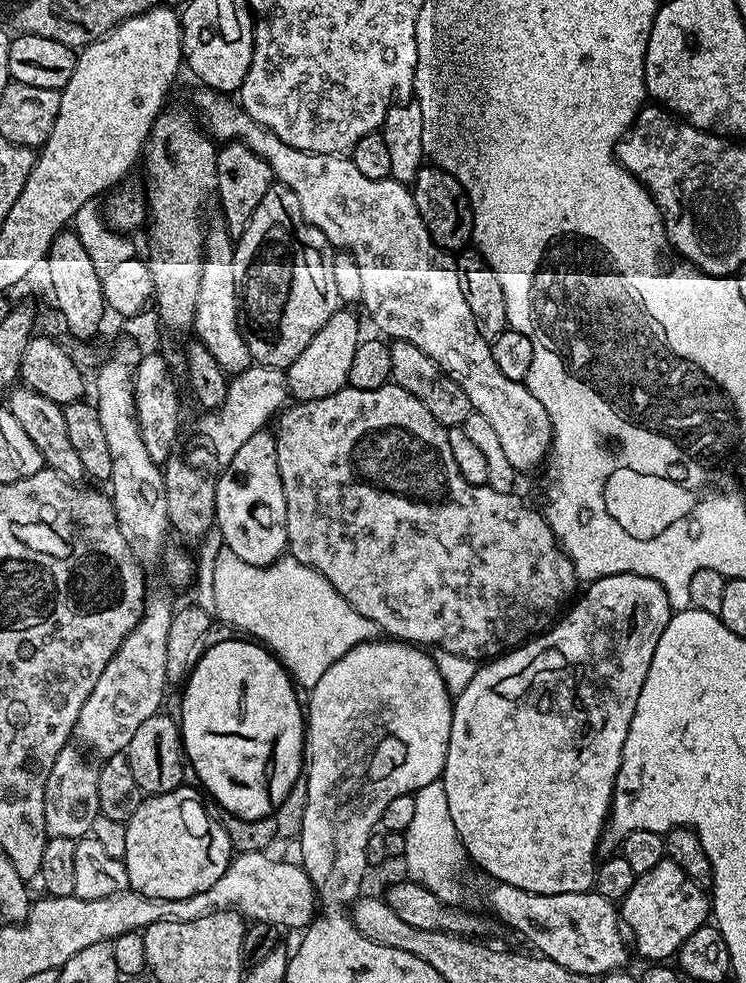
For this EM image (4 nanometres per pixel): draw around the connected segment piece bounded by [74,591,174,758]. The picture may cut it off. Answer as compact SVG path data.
M151 591L138 626L130 630L114 658L110 658L106 670L102 670L102 678L94 682L94 690L90 690L90 698L86 698L82 714L78 714L74 733L75 739L80 739L79 743L93 757L107 758L125 751L138 726L161 711L164 687L170 684L166 674L166 638L170 638L173 611L174 603L170 599Z

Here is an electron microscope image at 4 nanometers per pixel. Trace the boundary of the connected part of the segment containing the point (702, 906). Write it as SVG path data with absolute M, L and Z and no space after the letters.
M665 858L662 862L658 862L658 866L654 866L654 870L650 870L646 874L636 877L634 886L630 886L630 894L626 894L626 898L619 901L618 911L623 927L636 939L636 948L634 944L634 952L640 956L645 956L648 962L668 962L679 953L682 942L686 942L686 938L690 938L690 934L694 934L694 930L698 930L710 920L710 896L701 885L695 884L693 880L686 874L686 870L682 870L682 866L678 866L673 860Z

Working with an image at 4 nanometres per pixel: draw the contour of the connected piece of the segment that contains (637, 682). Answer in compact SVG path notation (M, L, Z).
M610 574L606 578L591 581L585 588L588 589L585 590L584 597L582 592L579 599L547 632L533 636L527 644L513 648L503 656L481 663L474 678L470 678L470 686L455 693L452 705L450 746L442 777L444 804L448 807L445 808L446 815L450 822L454 822L454 830L458 830L458 838L463 842L467 859L471 863L473 860L486 875L493 876L491 879L495 883L518 886L518 890L530 890L530 894L593 891L598 860L596 847L601 847L608 814L612 810L612 791L622 762L622 746L630 730L630 718L634 718L634 706L638 706L638 694L642 694L642 682L646 682L646 670L650 670L650 658L654 658L658 638L662 638L662 630L666 630L670 618L674 615L674 607L672 608L671 602L668 601L669 589L654 582L654 578L644 578L642 574Z

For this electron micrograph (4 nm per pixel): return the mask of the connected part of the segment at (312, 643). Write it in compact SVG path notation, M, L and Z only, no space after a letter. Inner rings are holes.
M220 550L212 564L212 604L214 612L216 607L217 617L220 615L230 627L241 628L245 637L263 644L304 690L311 690L318 678L322 678L322 674L326 674L326 670L330 670L330 666L334 666L334 662L338 662L346 650L378 636L376 624L370 622L370 618L358 614L358 610L354 610L354 606L350 606L350 602L346 602L346 598L342 598L342 594L338 594L338 590L326 582L326 578L322 578L322 574L318 574L318 570L295 560L291 554L285 554L273 564L259 568L244 562L238 558L238 554Z

